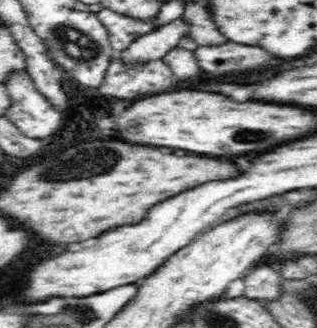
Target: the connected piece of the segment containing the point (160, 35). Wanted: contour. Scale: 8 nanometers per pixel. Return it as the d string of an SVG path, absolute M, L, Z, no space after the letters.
M178 18L171 24L159 27L147 34L136 38L127 48L123 49L121 56L117 56L125 64L139 64L161 60L163 54L177 48L181 38L189 36L189 23Z

